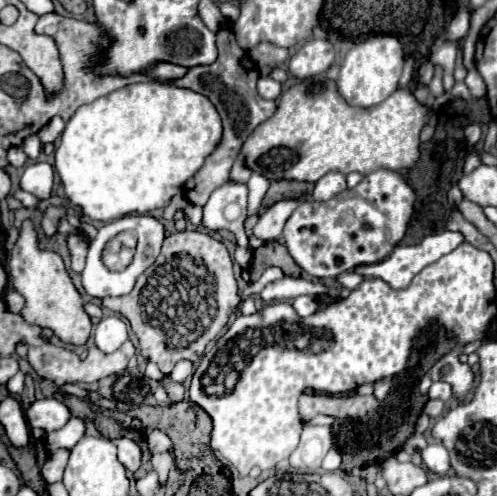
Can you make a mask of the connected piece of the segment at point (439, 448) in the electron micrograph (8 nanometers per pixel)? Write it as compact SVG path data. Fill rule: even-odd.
M430 444L422 450L422 460L424 460L424 466L442 476L442 474L448 474L450 472L450 456L448 456L448 450L444 448L444 444Z

